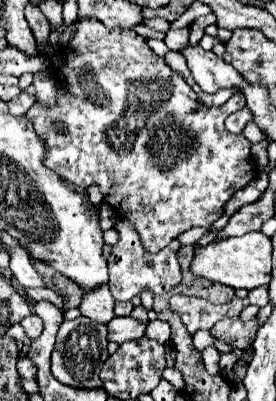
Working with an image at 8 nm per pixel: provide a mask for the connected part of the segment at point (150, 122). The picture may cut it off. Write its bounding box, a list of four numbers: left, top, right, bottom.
[26,18,256,252]

